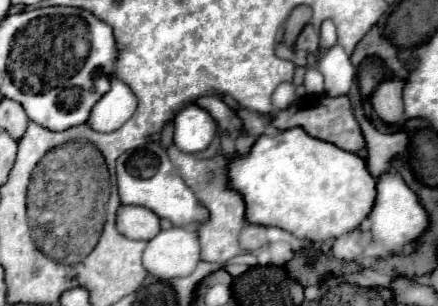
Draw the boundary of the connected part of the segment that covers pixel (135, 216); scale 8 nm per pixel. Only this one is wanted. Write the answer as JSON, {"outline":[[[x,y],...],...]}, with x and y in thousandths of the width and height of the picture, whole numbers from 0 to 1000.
{"outline":[[[276,670],[267,683],[267,755],[295,781],[349,781],[363,761],[363,709],[336,676]]]}

